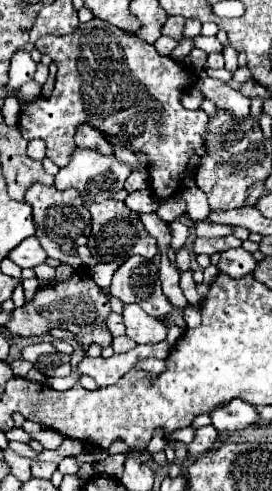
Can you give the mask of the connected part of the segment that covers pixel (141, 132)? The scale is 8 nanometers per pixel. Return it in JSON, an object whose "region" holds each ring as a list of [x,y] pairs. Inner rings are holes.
{"region":[[[96,17],[76,27],[74,33],[68,33],[62,37],[56,37],[56,35],[40,37],[36,41],[36,49],[52,57],[52,61],[58,65],[58,75],[56,75],[56,85],[50,97],[38,97],[26,103],[20,101],[20,133],[26,141],[42,139],[46,143],[46,157],[52,159],[58,167],[64,167],[76,147],[74,143],[76,127],[82,123],[90,123],[98,131],[110,135],[116,145],[122,145],[130,151],[144,151],[148,155],[152,191],[160,199],[172,197],[182,191],[180,187],[186,175],[188,157],[192,155],[194,149],[202,147],[208,115],[202,109],[188,111],[182,107],[180,97],[184,89],[188,87],[190,77],[180,63],[168,57],[160,57],[154,45],[134,35],[128,35],[120,31],[118,27]]]}

